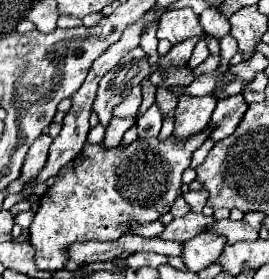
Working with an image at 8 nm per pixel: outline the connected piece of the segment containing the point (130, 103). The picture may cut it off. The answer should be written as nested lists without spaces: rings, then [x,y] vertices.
[[[136,86],[136,88],[132,88],[130,96],[128,96],[120,106],[114,108],[114,116],[118,116],[118,118],[124,118],[124,116],[136,116],[140,104],[142,104],[141,86]]]

